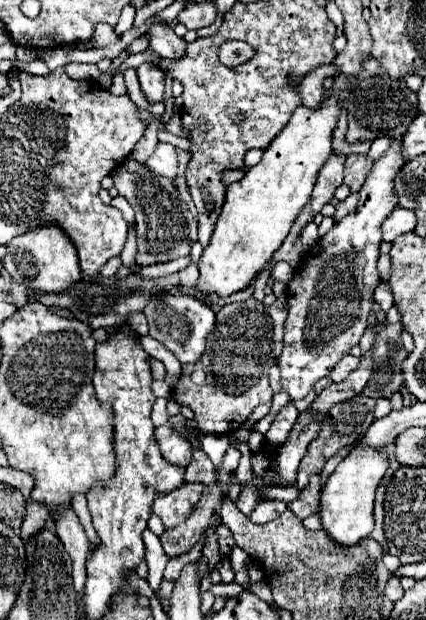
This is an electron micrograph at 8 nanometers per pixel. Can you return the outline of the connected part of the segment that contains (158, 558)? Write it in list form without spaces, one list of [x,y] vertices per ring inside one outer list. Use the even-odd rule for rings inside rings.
[[[152,531],[144,533],[144,545],[146,545],[146,563],[148,563],[148,585],[150,585],[150,589],[158,597],[158,589],[160,589],[160,581],[162,581],[162,571],[164,571],[164,567],[166,567],[170,557],[164,555],[160,539]]]

